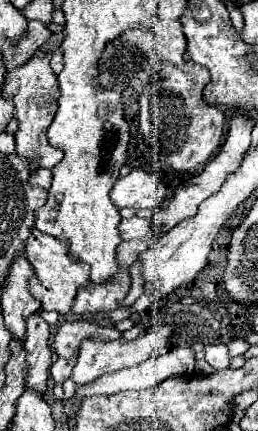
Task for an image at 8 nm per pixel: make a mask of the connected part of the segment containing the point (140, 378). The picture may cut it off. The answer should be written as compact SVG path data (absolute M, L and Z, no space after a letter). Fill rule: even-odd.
M171 348L159 356L153 356L153 358L147 358L145 362L137 364L137 366L131 366L131 368L125 368L125 370L119 370L119 372L113 372L113 374L105 374L101 378L97 378L95 382L89 382L89 384L83 384L75 390L75 398L81 400L81 398L87 398L87 396L93 396L93 394L117 394L117 392L123 392L123 390L145 390L149 386L155 386L157 382L169 378L169 376L177 376L177 374L193 374L193 368L195 368L195 352L193 348Z

